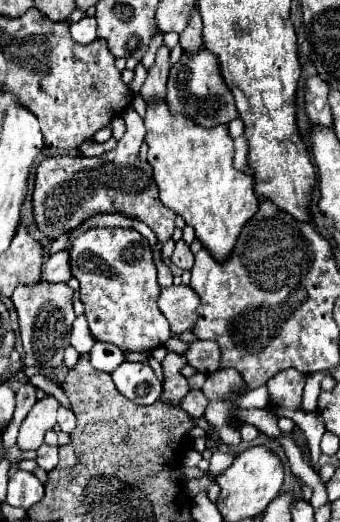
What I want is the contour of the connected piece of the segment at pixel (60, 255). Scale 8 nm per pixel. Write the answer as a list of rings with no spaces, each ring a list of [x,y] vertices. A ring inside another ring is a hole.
[[[57,252],[47,260],[43,266],[43,278],[47,282],[67,282],[71,278],[69,252]]]

